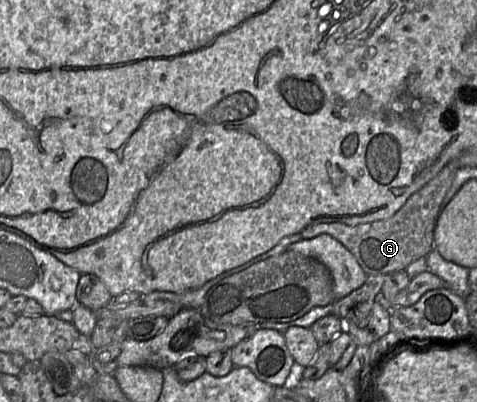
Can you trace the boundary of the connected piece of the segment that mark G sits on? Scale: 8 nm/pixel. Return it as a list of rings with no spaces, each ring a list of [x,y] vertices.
[[[455,162],[448,163],[434,178],[410,196],[406,203],[390,218],[371,223],[349,226],[340,222],[318,223],[303,229],[302,239],[311,239],[320,234],[328,234],[342,243],[356,258],[367,276],[402,271],[415,260],[426,257],[434,247],[434,229],[441,211],[441,204],[452,185],[457,169]]]

